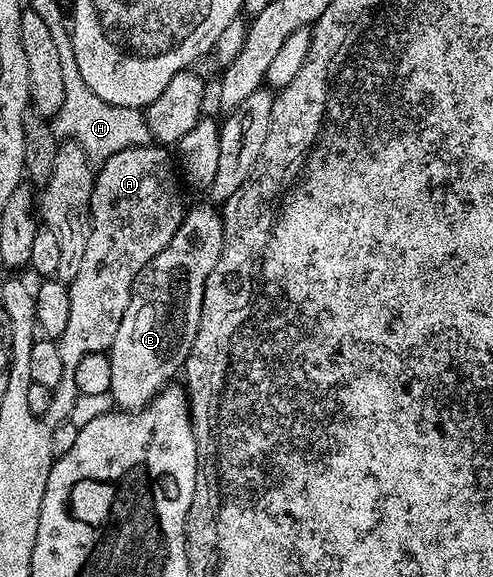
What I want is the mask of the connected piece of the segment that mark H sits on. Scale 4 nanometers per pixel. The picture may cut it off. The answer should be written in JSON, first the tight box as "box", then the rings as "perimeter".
{"box":[51,26,152,161],"perimeter":[[[53,26],[54,42],[58,45],[58,58],[62,61],[62,82],[66,85],[66,98],[62,109],[58,109],[55,119],[51,120],[52,131],[57,137],[67,137],[75,141],[93,161],[109,159],[114,153],[131,147],[143,147],[152,139],[145,112],[139,107],[110,105],[102,101],[78,73],[78,61],[74,61],[74,49],[67,26]]]}

